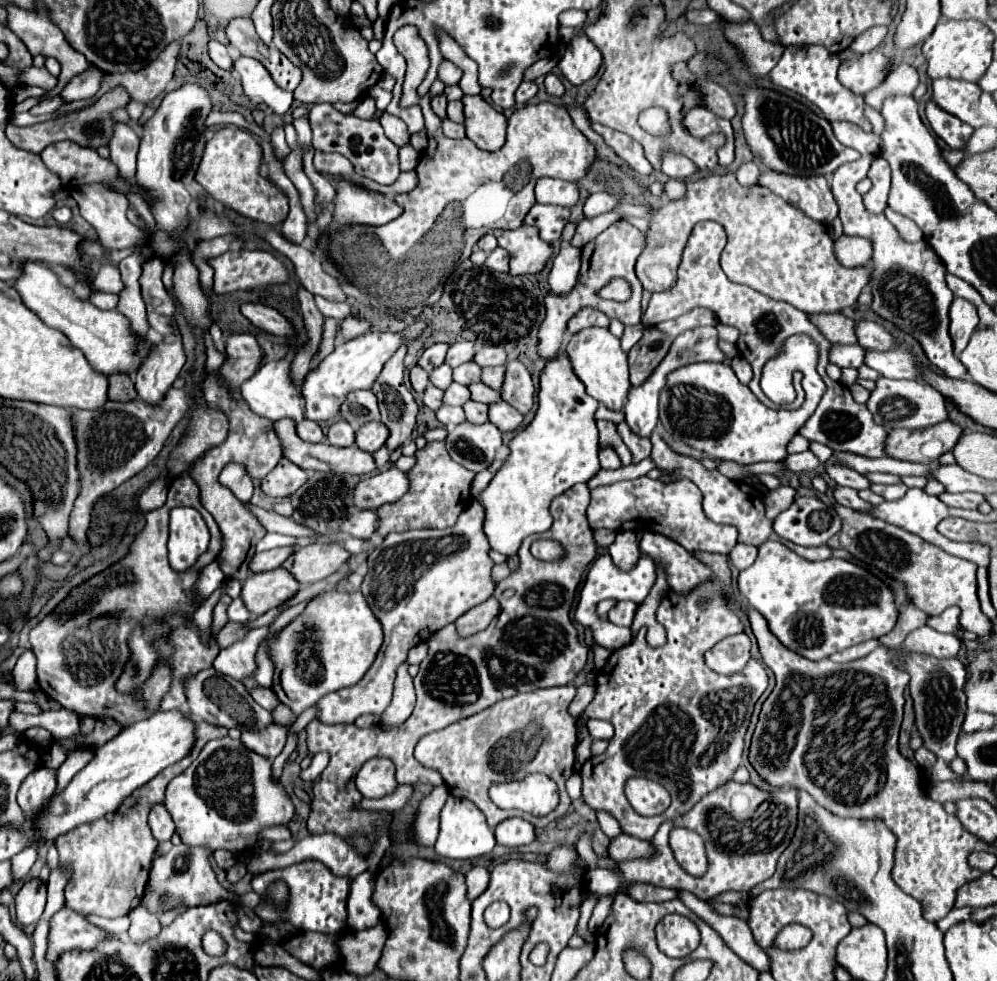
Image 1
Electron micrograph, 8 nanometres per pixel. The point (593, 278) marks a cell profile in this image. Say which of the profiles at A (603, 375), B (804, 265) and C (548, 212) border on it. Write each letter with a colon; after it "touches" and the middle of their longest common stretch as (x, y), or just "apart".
A: touches (565, 346)
B: touches (637, 260)
C: apart

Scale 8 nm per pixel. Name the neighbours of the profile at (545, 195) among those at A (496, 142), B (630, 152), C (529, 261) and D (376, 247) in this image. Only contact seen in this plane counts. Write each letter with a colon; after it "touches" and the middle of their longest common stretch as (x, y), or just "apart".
A: apart
B: apart
C: apart
D: touches (550, 177)

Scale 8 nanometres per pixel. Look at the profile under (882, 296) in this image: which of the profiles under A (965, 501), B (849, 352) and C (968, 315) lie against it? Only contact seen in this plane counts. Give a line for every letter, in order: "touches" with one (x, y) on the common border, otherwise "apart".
A: apart
B: apart
C: touches (949, 329)

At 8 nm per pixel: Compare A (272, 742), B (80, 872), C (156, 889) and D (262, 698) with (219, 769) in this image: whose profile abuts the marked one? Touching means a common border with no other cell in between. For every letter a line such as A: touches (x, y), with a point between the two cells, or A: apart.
A: touches (254, 752)
B: touches (173, 778)
C: touches (197, 847)
D: apart

